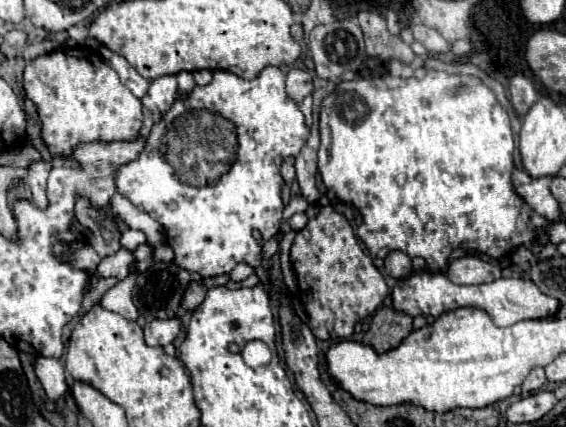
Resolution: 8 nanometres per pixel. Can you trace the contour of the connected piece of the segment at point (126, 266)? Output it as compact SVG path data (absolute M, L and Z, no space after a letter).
M120 249L112 257L104 257L96 269L96 275L100 277L116 277L116 279L126 279L130 273L130 263L134 261L134 255L126 249Z

